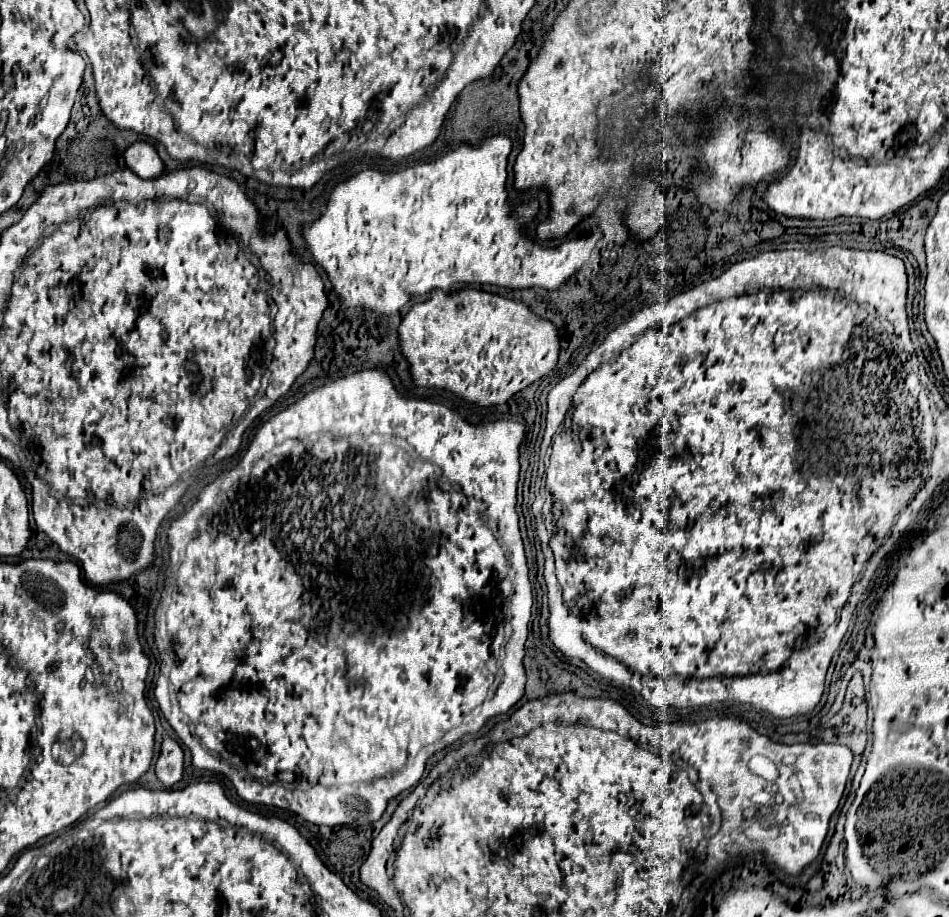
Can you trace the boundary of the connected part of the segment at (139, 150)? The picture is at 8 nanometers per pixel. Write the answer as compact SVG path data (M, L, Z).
M137 140L129 144L123 152L123 158L125 158L125 164L141 178L155 178L163 172L163 162L159 154L145 140Z

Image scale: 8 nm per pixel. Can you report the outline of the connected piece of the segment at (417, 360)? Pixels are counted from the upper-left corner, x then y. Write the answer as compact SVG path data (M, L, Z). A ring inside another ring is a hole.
M481 290L435 294L415 304L399 326L399 348L409 364L411 384L417 388L441 388L477 406L501 406L517 392L547 376L559 362L559 332L553 322L537 316L525 304Z

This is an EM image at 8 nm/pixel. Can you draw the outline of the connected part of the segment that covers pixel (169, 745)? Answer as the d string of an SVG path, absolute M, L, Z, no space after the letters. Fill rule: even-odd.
M165 738L161 744L161 754L157 758L157 778L165 786L173 786L183 776L183 748L173 740Z

